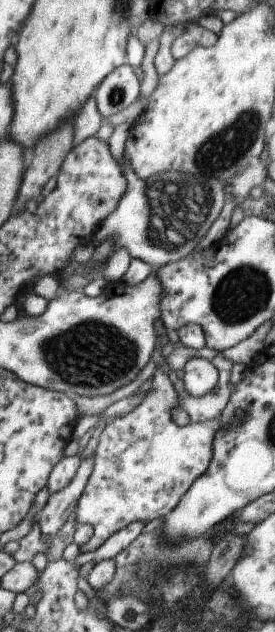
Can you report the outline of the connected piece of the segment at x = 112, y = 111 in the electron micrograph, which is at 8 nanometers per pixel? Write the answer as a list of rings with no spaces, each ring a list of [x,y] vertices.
[[[125,63],[106,75],[95,91],[97,109],[102,117],[111,117],[127,109],[139,97],[140,82],[133,68]]]

